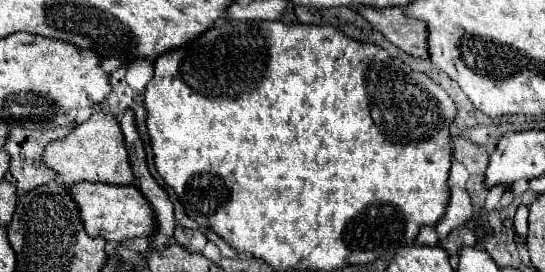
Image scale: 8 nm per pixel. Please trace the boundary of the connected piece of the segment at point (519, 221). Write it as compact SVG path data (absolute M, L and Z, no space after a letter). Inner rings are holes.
M521 205L515 215L515 229L517 229L521 243L525 243L525 237L527 237L527 215L529 215L529 209L525 205Z

